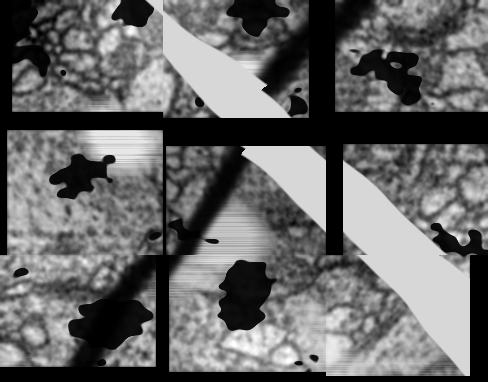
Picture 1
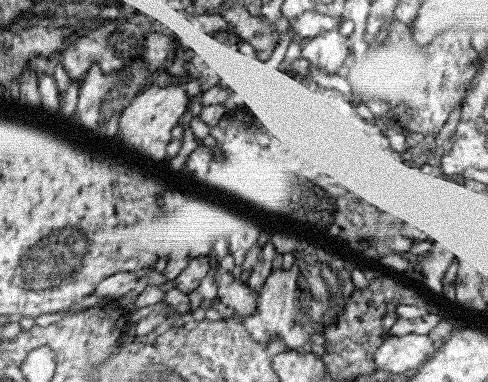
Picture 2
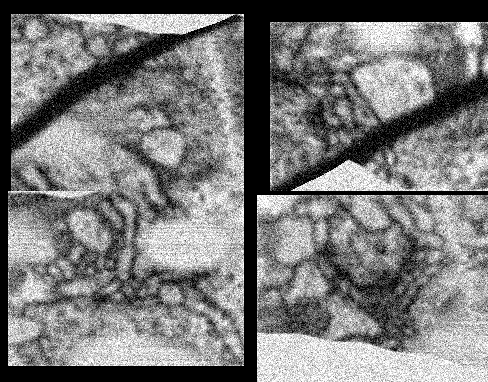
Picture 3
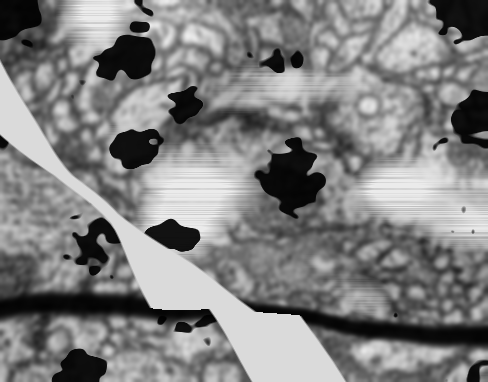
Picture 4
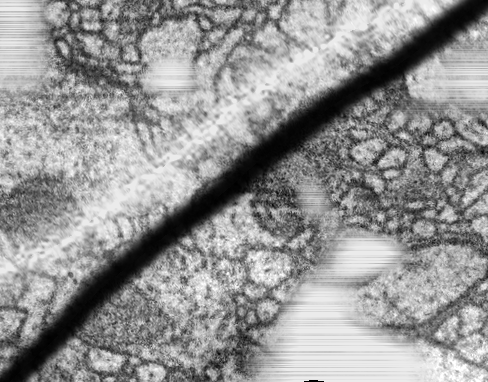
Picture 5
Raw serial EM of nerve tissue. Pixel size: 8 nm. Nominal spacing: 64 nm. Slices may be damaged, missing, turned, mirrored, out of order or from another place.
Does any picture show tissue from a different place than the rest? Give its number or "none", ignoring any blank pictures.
none

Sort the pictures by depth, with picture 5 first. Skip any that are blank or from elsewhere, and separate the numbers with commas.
5, 4, 2, 3, 1

